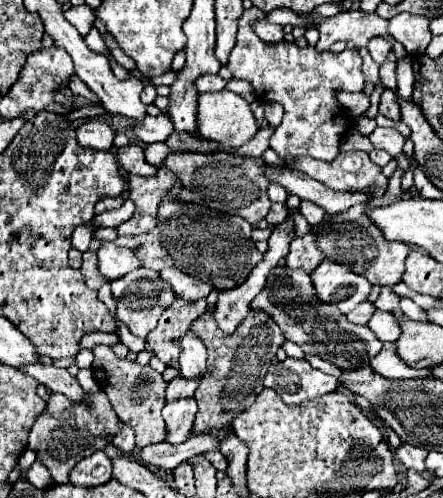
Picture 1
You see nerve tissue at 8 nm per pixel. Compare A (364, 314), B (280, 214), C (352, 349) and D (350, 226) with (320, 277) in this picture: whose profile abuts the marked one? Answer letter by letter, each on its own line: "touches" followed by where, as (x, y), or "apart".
A: touches (356, 306)
B: apart
C: touches (317, 293)
D: touches (350, 269)

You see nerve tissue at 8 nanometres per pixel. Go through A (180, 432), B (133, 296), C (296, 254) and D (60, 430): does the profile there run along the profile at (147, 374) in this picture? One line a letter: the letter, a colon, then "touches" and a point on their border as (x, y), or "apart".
A: touches (164, 420)
B: apart
C: apart
D: touches (111, 404)

